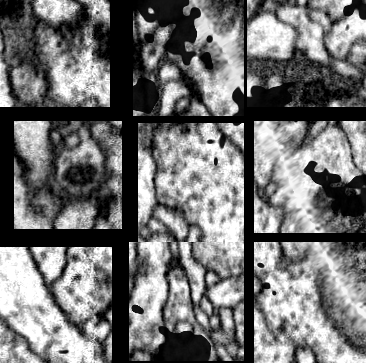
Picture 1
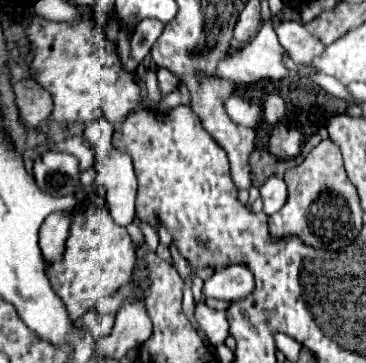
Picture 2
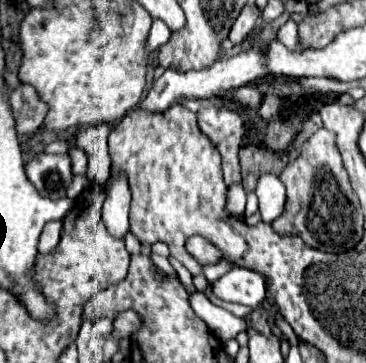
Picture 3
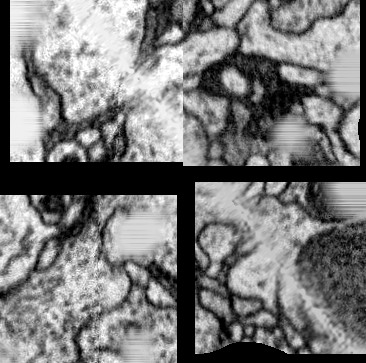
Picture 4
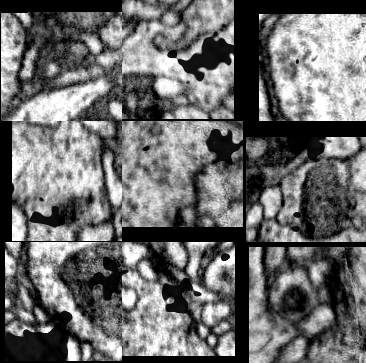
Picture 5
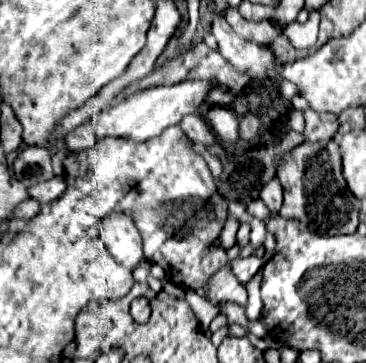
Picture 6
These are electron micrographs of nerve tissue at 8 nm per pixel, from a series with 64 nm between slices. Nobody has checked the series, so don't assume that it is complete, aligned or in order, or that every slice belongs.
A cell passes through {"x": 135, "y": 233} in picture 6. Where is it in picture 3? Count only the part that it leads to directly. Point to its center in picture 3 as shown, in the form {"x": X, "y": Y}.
{"x": 118, "y": 195}

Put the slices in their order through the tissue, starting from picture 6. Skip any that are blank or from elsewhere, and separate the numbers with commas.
6, 5, 4, 3, 2, 1

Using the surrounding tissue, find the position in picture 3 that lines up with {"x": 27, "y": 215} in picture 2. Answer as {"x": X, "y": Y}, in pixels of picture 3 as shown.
{"x": 28, "y": 219}

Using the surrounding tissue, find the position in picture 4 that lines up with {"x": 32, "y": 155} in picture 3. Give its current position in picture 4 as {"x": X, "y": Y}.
{"x": 57, "y": 145}

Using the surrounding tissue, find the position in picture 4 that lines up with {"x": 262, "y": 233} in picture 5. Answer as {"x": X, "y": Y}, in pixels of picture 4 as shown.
{"x": 261, "y": 207}

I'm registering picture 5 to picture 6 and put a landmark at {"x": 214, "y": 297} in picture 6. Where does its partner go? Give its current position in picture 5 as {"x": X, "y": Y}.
{"x": 208, "y": 289}

